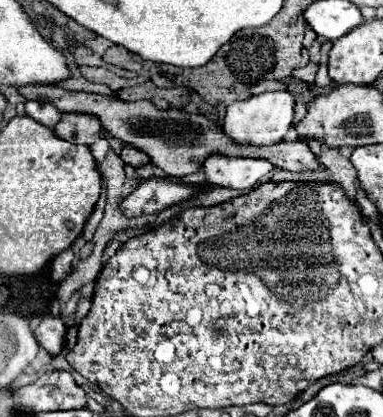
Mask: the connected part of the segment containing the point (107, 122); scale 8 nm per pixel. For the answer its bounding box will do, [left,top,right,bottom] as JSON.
[18,85,320,177]

